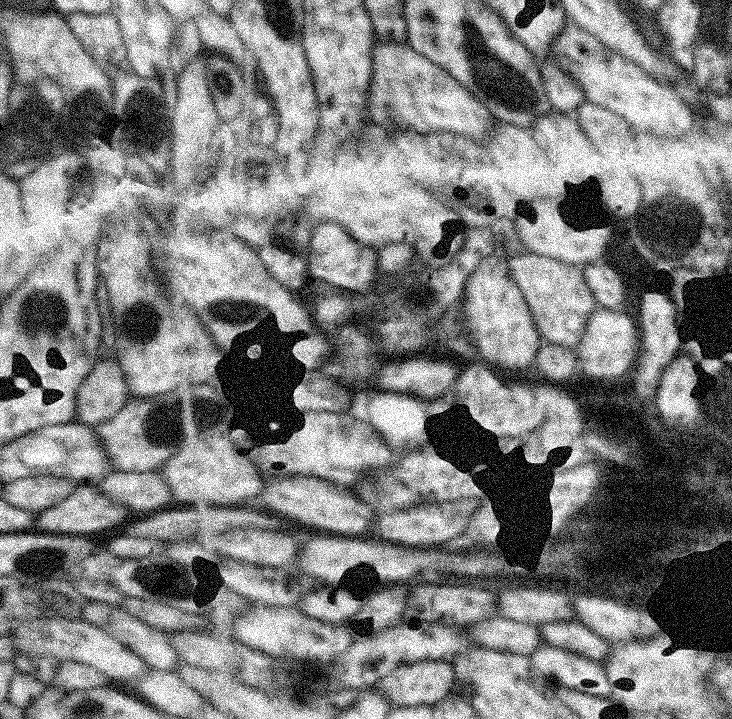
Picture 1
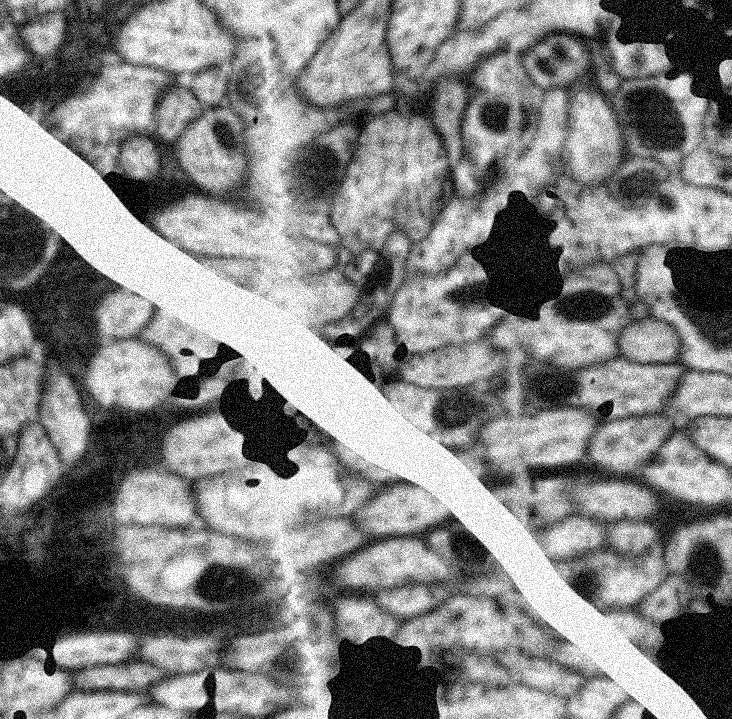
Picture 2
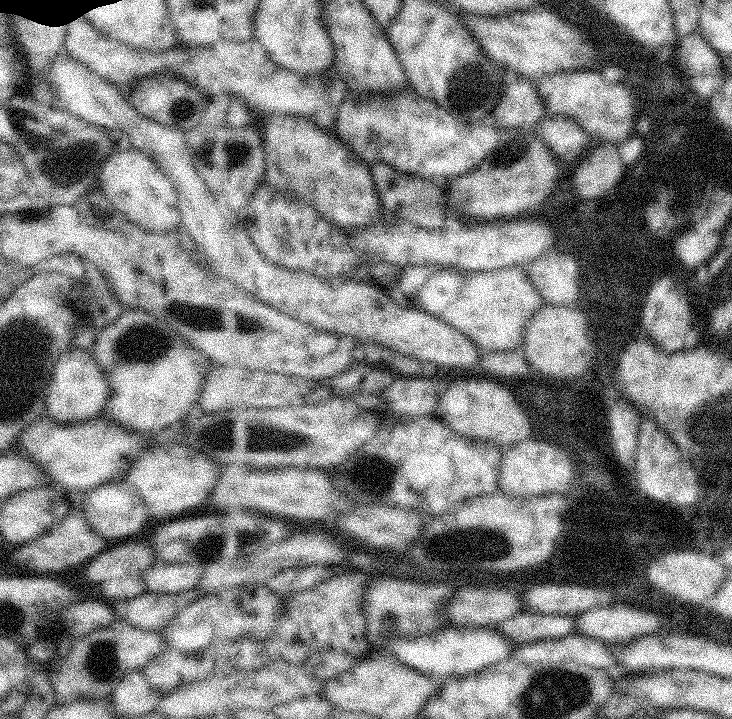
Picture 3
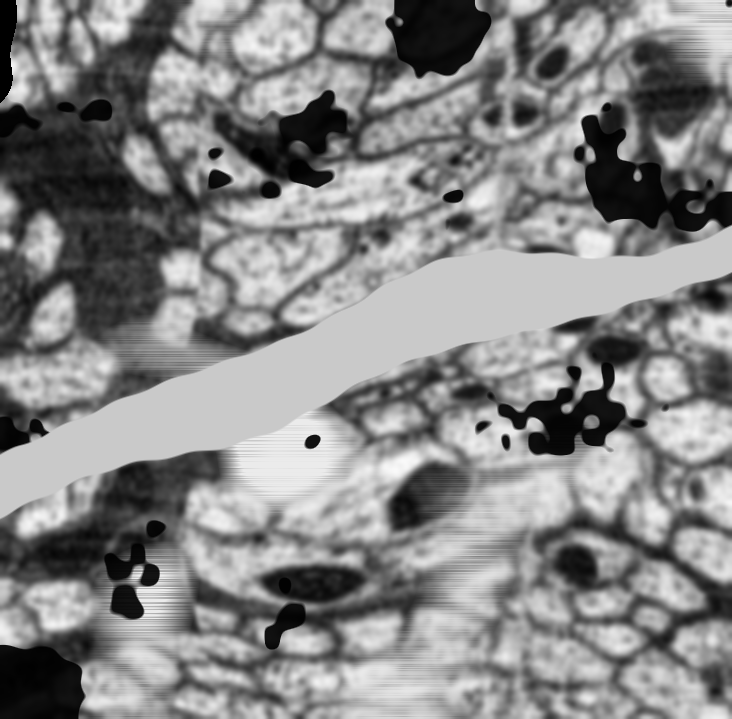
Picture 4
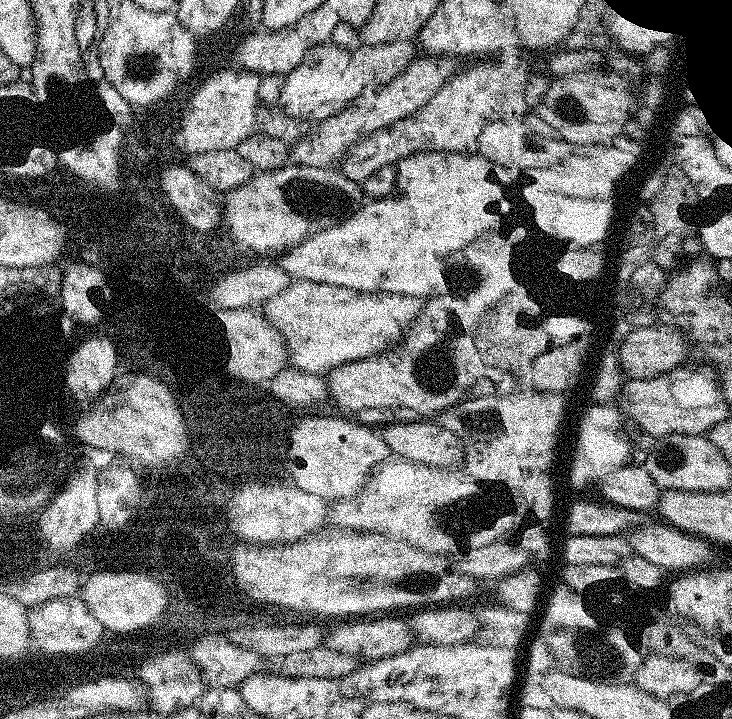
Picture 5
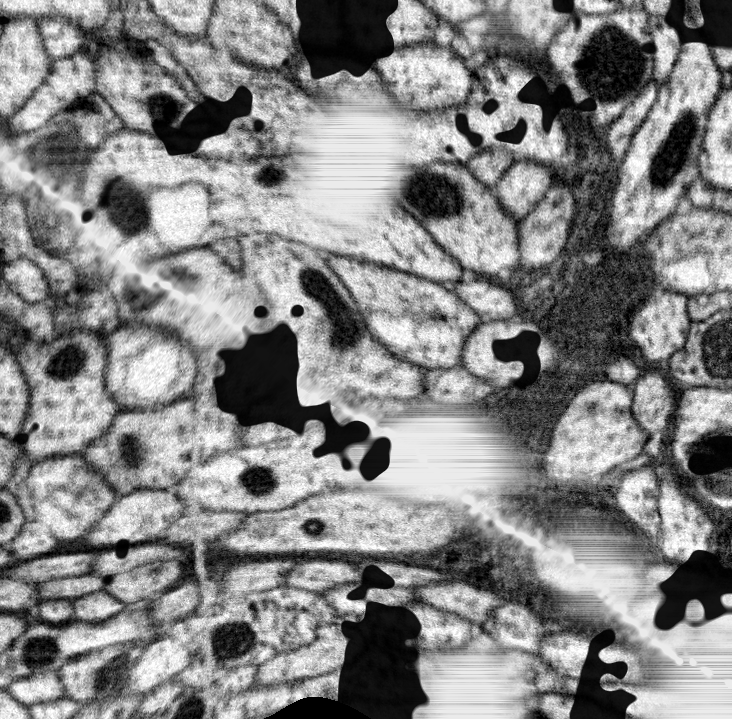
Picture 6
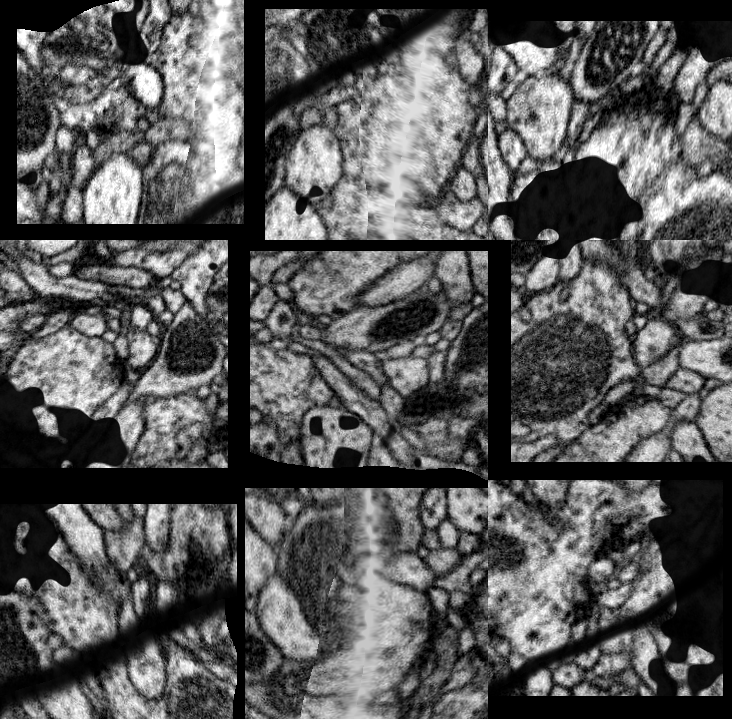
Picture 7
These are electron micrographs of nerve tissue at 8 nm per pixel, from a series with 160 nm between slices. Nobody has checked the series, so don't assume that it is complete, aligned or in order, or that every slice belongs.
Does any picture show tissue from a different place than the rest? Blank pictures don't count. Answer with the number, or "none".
7

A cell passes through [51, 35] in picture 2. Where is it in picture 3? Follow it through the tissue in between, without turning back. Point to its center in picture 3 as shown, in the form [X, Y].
[699, 65]

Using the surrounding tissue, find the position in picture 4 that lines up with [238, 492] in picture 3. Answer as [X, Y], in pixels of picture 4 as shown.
[531, 497]

